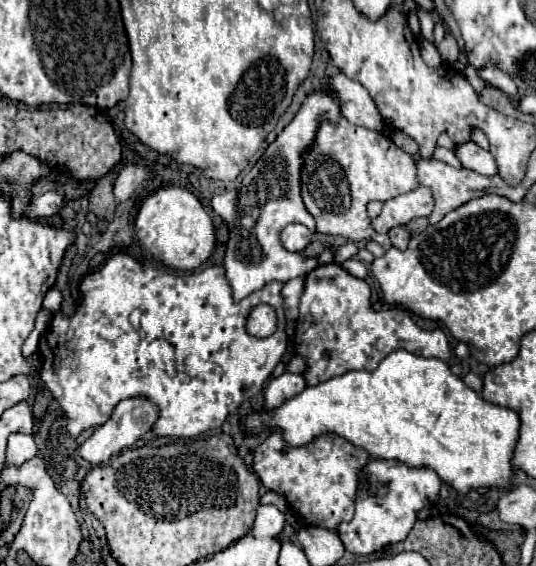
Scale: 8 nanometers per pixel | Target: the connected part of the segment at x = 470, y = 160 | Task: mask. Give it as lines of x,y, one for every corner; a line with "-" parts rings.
464,143
462,147
458,147
456,157
460,159
462,167
472,169
472,171
476,171
480,175
494,177
498,173
494,157
488,151
484,151
482,147
478,147
476,143

